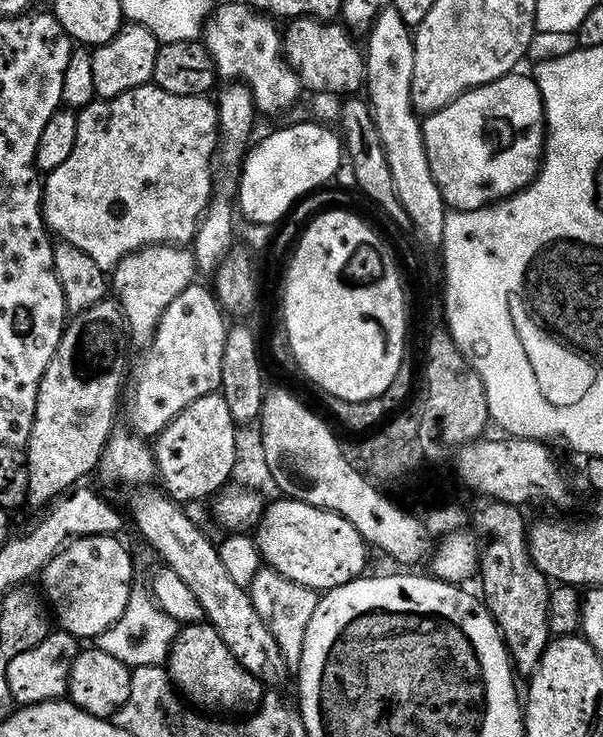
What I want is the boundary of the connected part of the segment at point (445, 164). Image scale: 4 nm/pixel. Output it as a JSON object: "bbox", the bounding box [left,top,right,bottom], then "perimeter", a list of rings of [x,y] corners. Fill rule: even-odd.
{"bbox":[423,74,546,212],"perimeter":[[[513,74],[503,76],[498,82],[487,84],[481,88],[473,88],[471,92],[466,92],[458,99],[449,104],[442,112],[429,115],[423,121],[424,144],[428,149],[429,162],[432,165],[432,171],[435,173],[436,184],[443,189],[444,202],[449,209],[458,212],[479,212],[482,208],[495,206],[513,196],[518,192],[524,191],[533,180],[536,179],[542,168],[542,157],[546,152],[546,121],[544,118],[544,99],[540,93],[540,88],[536,85],[535,79],[531,75],[520,76]],[[448,168],[457,176],[457,180],[448,180]]]}

